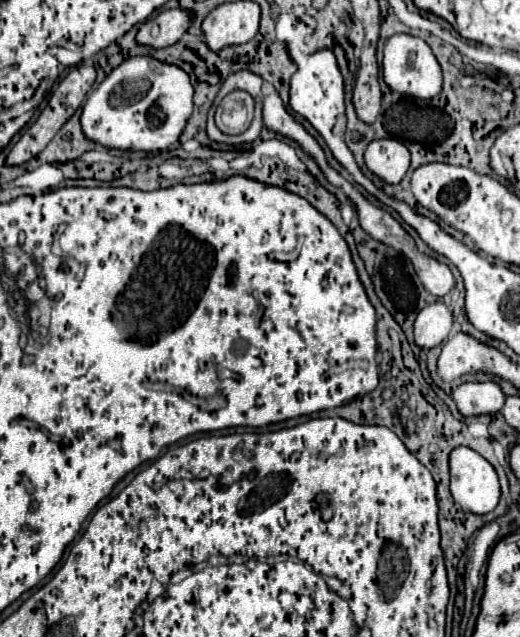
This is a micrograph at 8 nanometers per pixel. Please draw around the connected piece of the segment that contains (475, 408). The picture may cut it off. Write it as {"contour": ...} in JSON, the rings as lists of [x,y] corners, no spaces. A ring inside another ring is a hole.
{"contour":[[[464,382],[452,392],[452,400],[456,402],[458,410],[464,416],[478,416],[478,414],[496,414],[504,406],[504,392],[502,388],[492,382]]]}

